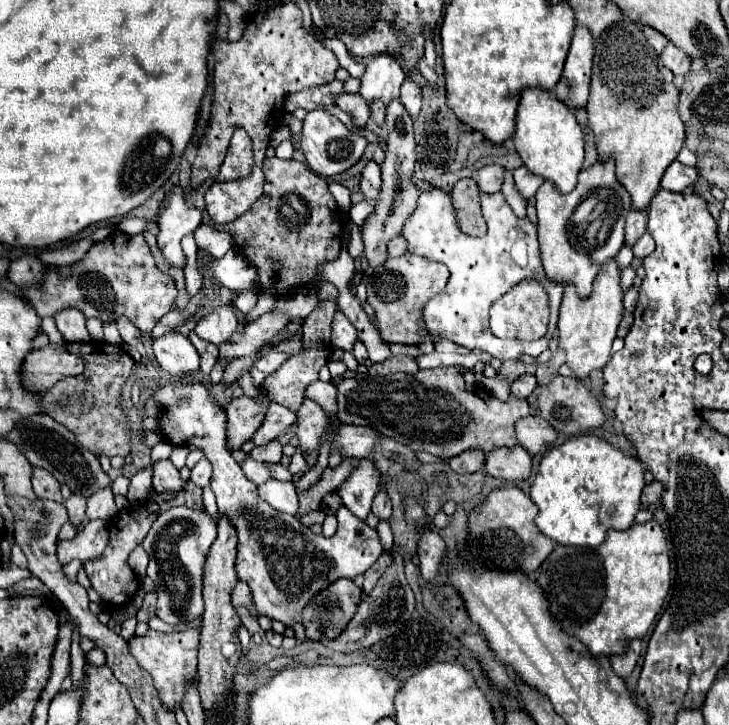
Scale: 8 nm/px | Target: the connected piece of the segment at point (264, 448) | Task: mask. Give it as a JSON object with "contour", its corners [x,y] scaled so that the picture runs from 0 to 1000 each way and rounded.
{"contour":[[[380,606],[369,608],[366,614],[358,614],[358,617],[350,617],[344,622],[344,630],[353,633],[353,636],[369,636],[369,639],[383,639],[385,630],[388,630],[388,622],[385,622],[385,611]]]}

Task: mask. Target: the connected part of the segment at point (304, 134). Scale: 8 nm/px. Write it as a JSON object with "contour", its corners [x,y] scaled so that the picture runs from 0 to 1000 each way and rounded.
{"contour":[[[432,150],[432,153],[424,153],[424,156],[421,156],[421,161],[416,164],[413,186],[407,186],[407,189],[399,183],[399,178],[396,178],[394,172],[380,175],[380,178],[374,181],[374,186],[372,186],[372,200],[380,203],[380,200],[383,200],[385,194],[391,194],[391,192],[396,192],[396,194],[405,200],[405,206],[410,206],[410,208],[418,214],[421,228],[424,228],[432,239],[438,239],[438,241],[443,241],[443,244],[454,244],[454,241],[462,241],[462,239],[476,236],[481,228],[487,228],[487,225],[492,222],[492,217],[498,214],[501,200],[503,200],[503,192],[501,192],[501,189],[495,189],[495,186],[479,181],[462,161],[451,159],[451,156],[443,153],[443,150]]]}

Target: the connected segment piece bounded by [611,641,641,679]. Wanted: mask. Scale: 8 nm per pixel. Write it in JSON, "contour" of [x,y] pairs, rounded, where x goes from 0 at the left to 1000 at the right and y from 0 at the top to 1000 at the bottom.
{"contour":[[[868,884],[866,890],[860,890],[860,901],[857,901],[855,906],[838,906],[838,920],[841,920],[841,926],[844,926],[852,937],[857,937],[857,934],[866,931],[868,920],[871,920],[871,914],[874,914],[874,909],[877,909],[877,898],[879,898],[877,884]]]}

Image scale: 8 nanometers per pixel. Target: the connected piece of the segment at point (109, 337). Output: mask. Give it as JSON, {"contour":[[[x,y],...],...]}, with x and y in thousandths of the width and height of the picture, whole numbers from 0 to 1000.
{"contour":[[[141,446],[141,459],[144,459],[144,470],[147,473],[166,476],[166,465],[163,465],[163,457],[160,457],[158,446]]]}

